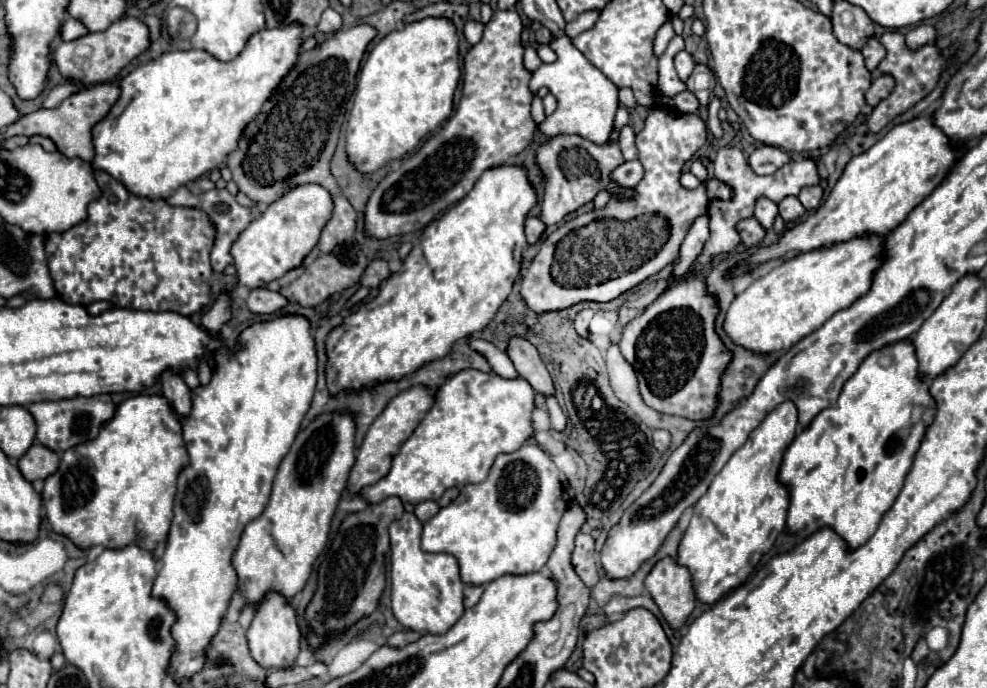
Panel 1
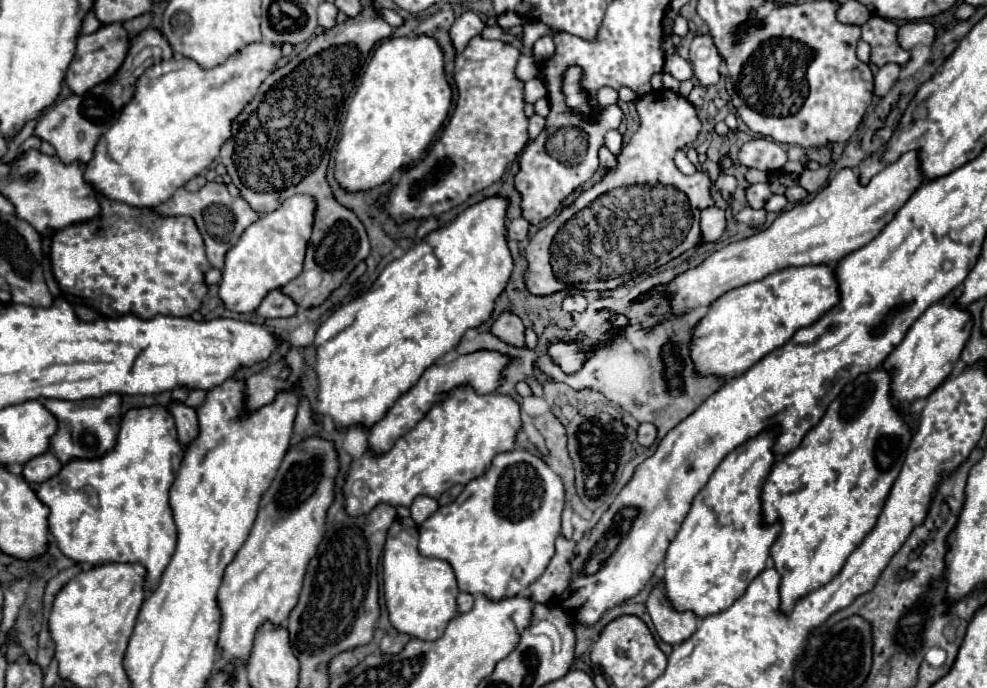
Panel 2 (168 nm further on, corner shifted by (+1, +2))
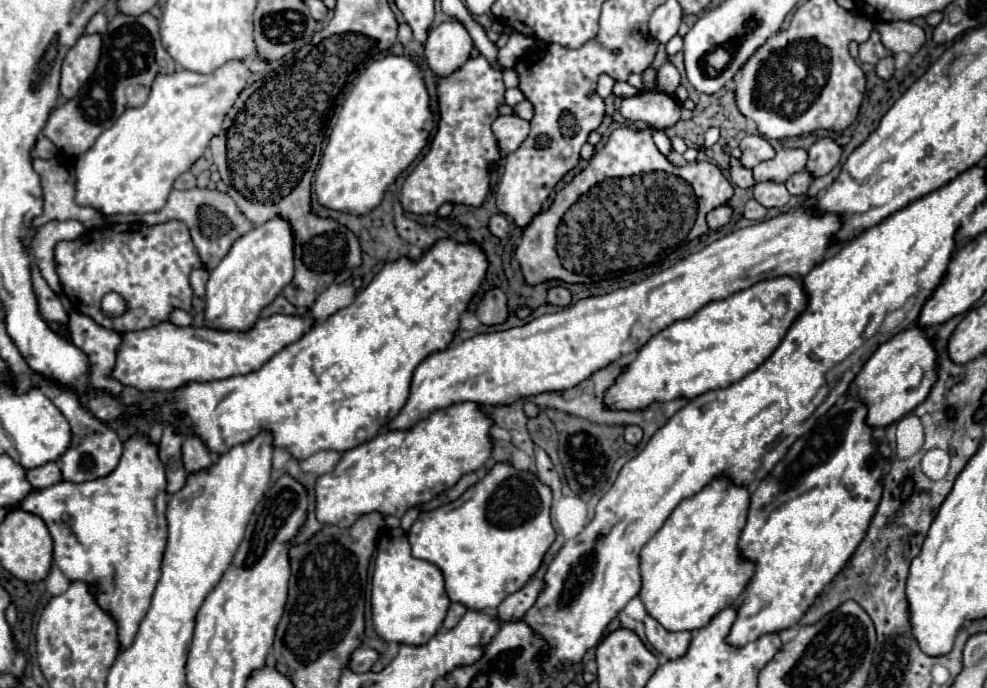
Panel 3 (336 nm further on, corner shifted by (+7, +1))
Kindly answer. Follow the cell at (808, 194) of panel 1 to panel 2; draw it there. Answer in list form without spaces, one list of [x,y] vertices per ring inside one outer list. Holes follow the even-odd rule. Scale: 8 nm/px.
[[[833,163],[829,165],[823,165],[819,167],[817,171],[805,171],[799,179],[799,183],[809,191],[809,193],[815,193],[817,189],[821,189],[825,183],[827,183],[827,177],[829,177],[829,171],[831,171]]]

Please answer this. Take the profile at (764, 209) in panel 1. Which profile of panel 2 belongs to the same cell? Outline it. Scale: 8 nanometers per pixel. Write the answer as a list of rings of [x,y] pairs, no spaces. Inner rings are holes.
[[[755,183],[745,189],[745,195],[747,195],[747,203],[753,209],[761,209],[761,207],[765,207],[767,199],[771,197],[771,189],[767,183]]]

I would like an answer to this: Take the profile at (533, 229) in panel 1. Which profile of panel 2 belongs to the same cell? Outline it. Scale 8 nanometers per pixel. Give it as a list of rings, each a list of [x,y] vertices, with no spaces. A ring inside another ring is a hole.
[[[523,217],[513,219],[513,221],[507,225],[507,237],[509,237],[509,239],[521,241],[521,239],[527,239],[527,233],[529,233],[529,223],[527,223]]]

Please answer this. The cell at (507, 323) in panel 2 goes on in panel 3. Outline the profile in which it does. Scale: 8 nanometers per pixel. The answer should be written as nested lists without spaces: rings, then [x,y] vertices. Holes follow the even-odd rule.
[[[493,288],[477,306],[477,318],[485,326],[497,326],[507,322],[507,298],[499,288]]]

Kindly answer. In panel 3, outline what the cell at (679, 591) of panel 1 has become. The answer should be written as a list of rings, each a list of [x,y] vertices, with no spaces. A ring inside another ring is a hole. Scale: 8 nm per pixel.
[[[651,616],[645,618],[645,632],[647,632],[647,640],[651,642],[651,646],[659,654],[667,656],[669,660],[681,658],[685,654],[685,650],[689,648],[689,642],[691,642],[691,632],[687,632],[687,630],[669,632]]]

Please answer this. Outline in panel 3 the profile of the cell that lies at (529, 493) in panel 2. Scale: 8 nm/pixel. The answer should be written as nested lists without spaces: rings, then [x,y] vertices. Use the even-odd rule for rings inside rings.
[[[497,462],[477,484],[467,488],[461,498],[419,514],[407,532],[413,556],[439,566],[451,602],[461,602],[471,610],[497,608],[505,600],[505,594],[521,590],[521,586],[525,586],[525,582],[539,570],[545,552],[555,540],[555,530],[549,520],[551,498],[551,488],[533,472],[517,470],[509,462]]]

